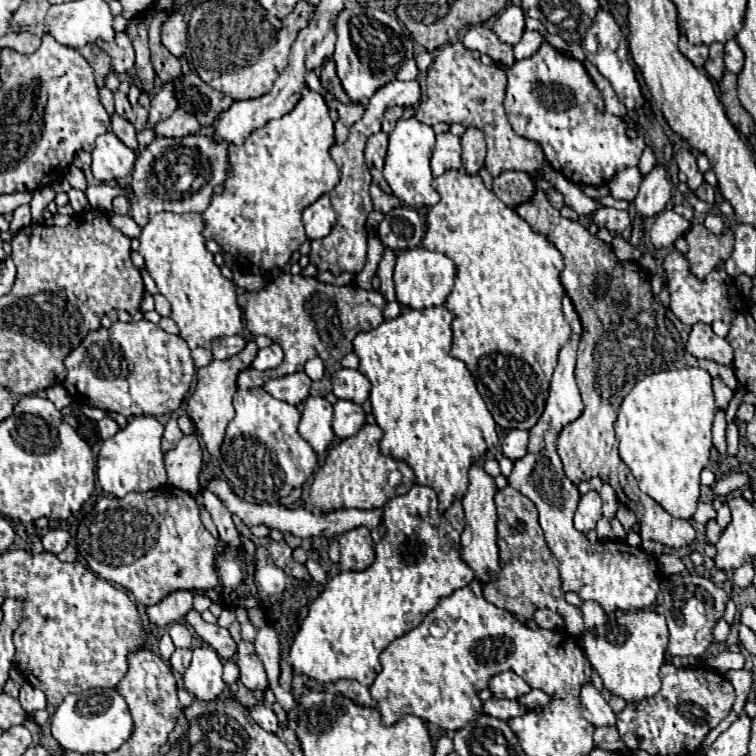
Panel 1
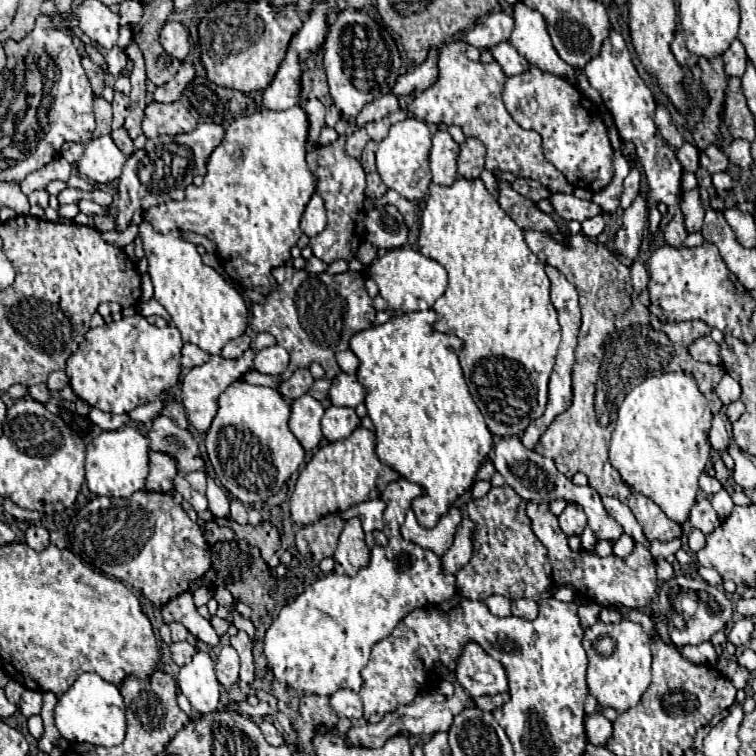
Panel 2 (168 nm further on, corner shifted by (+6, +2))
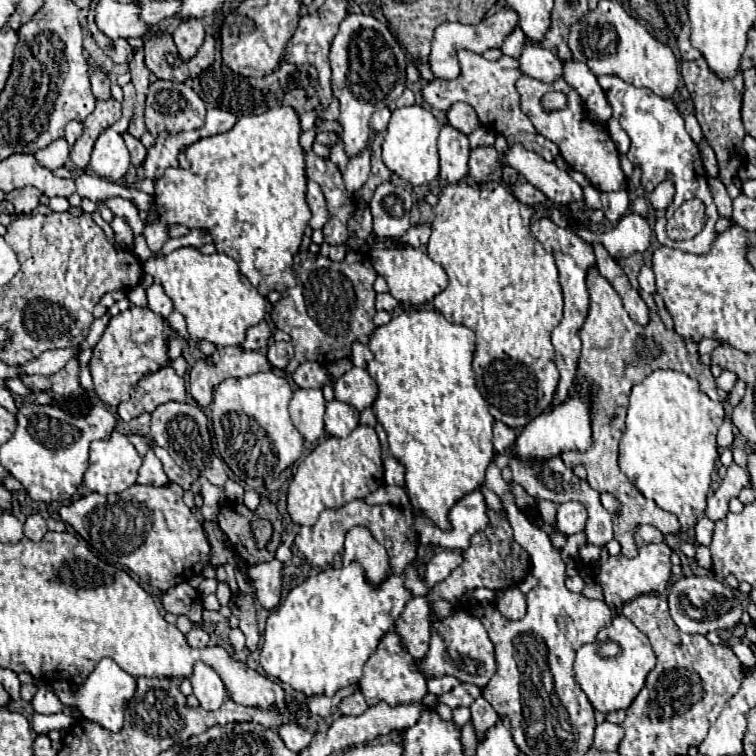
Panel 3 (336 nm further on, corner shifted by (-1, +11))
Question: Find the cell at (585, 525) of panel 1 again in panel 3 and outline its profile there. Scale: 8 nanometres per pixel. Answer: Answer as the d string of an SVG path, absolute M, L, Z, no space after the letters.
M565 502L557 510L557 530L571 536L577 534L585 528L587 522L587 512L583 504L577 502Z

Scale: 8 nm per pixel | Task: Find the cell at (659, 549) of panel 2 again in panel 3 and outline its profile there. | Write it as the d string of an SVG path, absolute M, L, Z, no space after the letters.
M655 370L631 390L627 426L619 442L619 468L645 498L651 498L657 506L679 518L683 534L695 526L699 514L705 510L711 472L715 470L715 460L719 456L715 434L724 418L725 411L721 402L715 402L703 394L699 382L683 372Z

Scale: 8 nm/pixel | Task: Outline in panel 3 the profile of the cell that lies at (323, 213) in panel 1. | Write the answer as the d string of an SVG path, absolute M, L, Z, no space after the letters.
M313 180L307 182L307 202L309 202L309 208L313 212L313 216L309 220L309 226L313 230L323 228L325 222L327 222L327 214L329 214L327 212L327 200L325 200L325 196L321 192L321 186L317 182L313 182Z

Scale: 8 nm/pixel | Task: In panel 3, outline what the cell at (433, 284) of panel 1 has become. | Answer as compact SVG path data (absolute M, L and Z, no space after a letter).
M405 246L405 248L383 248L383 250L371 250L369 252L373 268L379 276L383 276L389 284L389 292L395 300L401 304L425 304L431 302L445 286L447 286L447 274L441 264L433 262L425 250Z

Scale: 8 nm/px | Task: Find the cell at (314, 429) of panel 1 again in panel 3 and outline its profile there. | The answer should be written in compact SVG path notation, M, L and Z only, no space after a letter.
M295 390L291 404L291 420L295 428L303 434L309 444L315 444L323 434L323 414L325 414L325 398L321 390Z

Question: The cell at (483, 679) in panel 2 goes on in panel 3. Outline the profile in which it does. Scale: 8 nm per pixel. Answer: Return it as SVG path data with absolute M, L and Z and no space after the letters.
M455 610L447 620L443 622L433 622L431 626L431 648L425 656L423 662L417 662L419 672L425 676L455 676L461 682L477 684L481 688L487 686L491 676L497 672L497 660L495 660L495 648L493 642L489 640L485 626L465 614L463 610Z

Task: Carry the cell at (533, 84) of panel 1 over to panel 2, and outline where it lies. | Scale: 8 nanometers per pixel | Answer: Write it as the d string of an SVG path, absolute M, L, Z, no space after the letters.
M530 67L524 75L508 77L504 85L504 105L522 129L534 129L542 135L544 157L554 163L572 187L596 193L612 181L614 167L608 131L596 105L572 83L552 73L544 73L538 67Z

